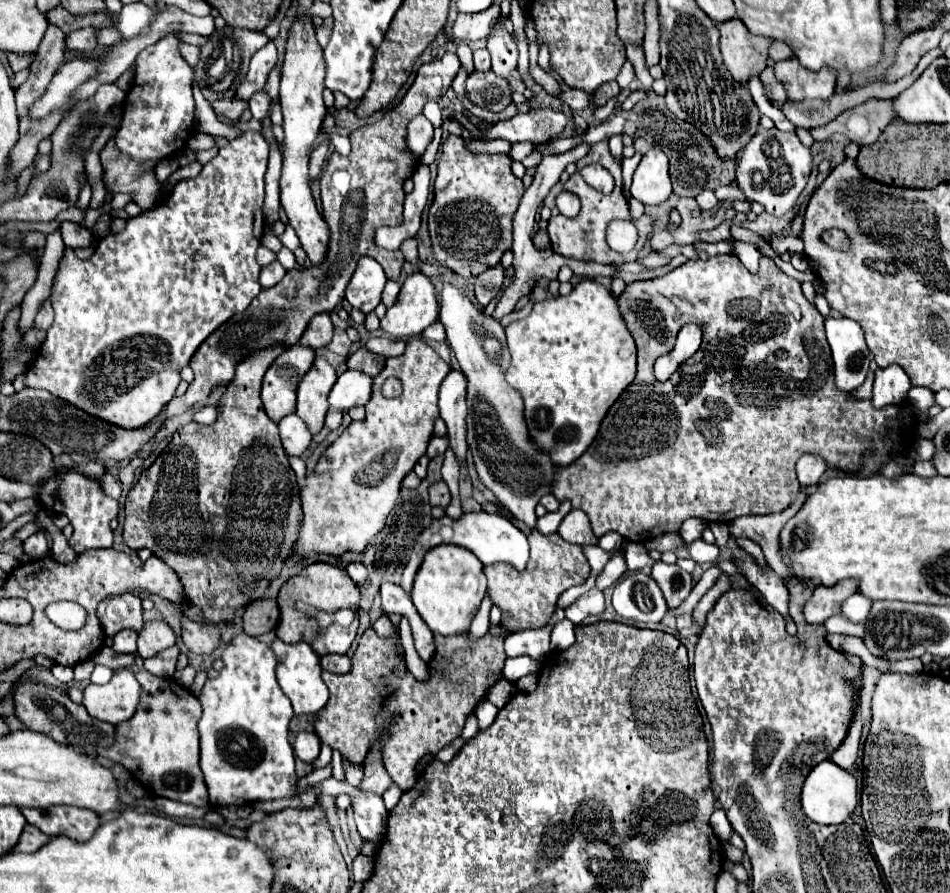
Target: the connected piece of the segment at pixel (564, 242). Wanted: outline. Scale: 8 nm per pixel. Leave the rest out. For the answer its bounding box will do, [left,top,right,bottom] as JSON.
[545,140,655,264]

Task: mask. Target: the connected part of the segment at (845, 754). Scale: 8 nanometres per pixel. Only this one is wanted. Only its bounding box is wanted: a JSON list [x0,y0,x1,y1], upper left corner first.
[831,710,861,770]

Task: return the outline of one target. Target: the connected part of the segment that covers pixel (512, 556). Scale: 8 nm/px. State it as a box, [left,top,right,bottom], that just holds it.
[401,512,529,594]

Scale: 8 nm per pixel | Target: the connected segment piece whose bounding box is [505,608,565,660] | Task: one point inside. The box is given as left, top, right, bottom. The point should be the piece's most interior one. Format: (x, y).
(535, 643)

